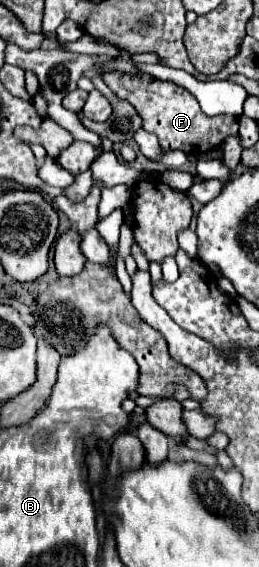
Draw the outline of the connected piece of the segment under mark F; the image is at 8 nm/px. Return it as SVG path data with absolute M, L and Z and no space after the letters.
M105 72L101 78L117 98L127 100L137 110L137 114L143 118L143 128L159 136L159 146L165 152L183 150L191 156L201 156L213 148L219 148L227 136L237 134L239 120L235 116L205 116L197 98L173 82L157 80L145 72Z

